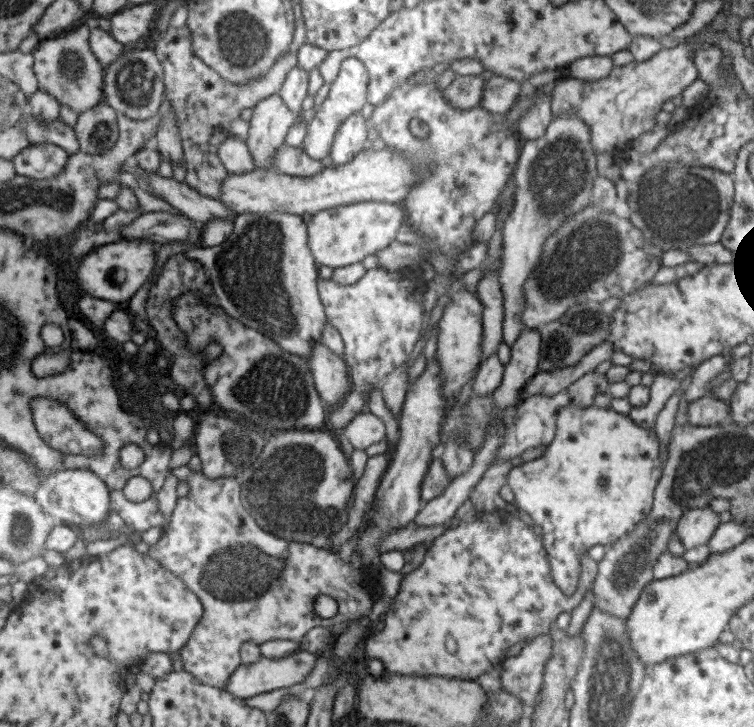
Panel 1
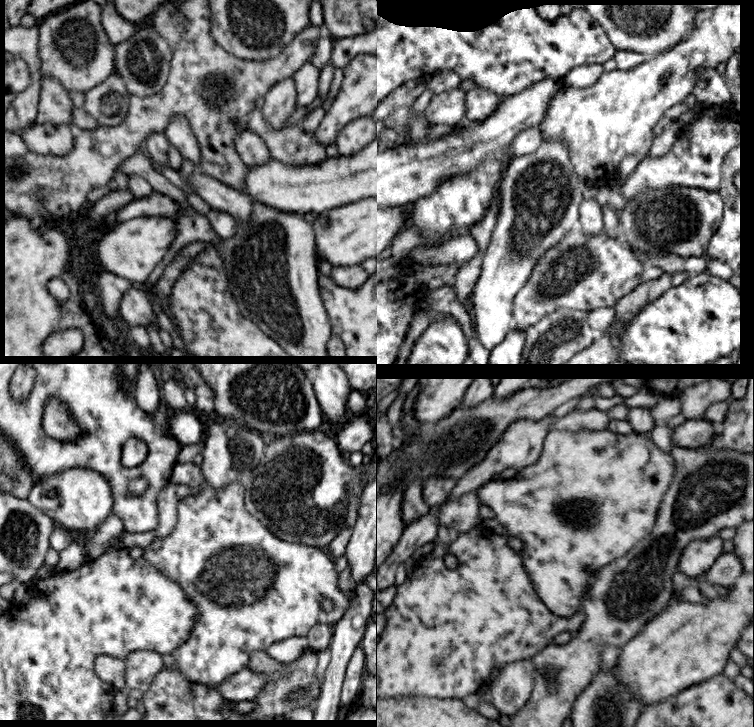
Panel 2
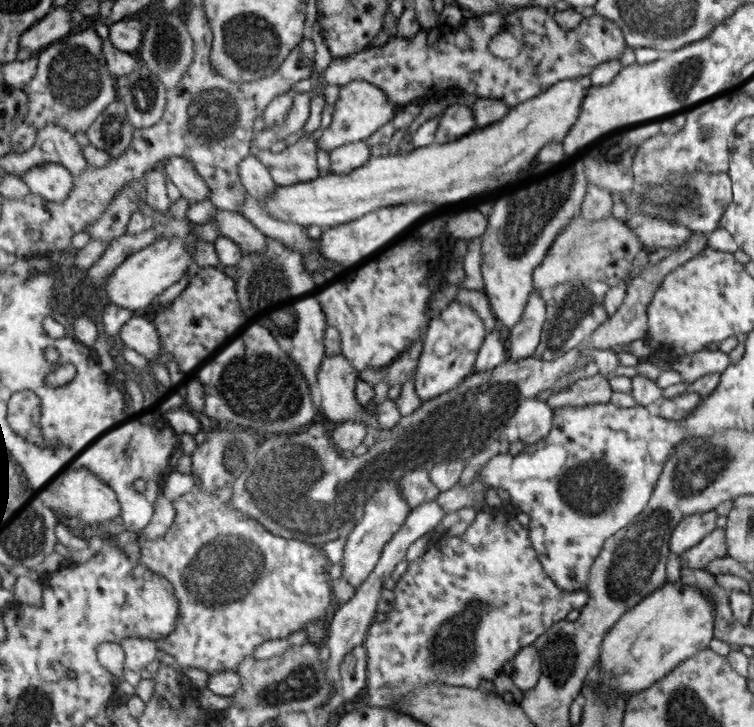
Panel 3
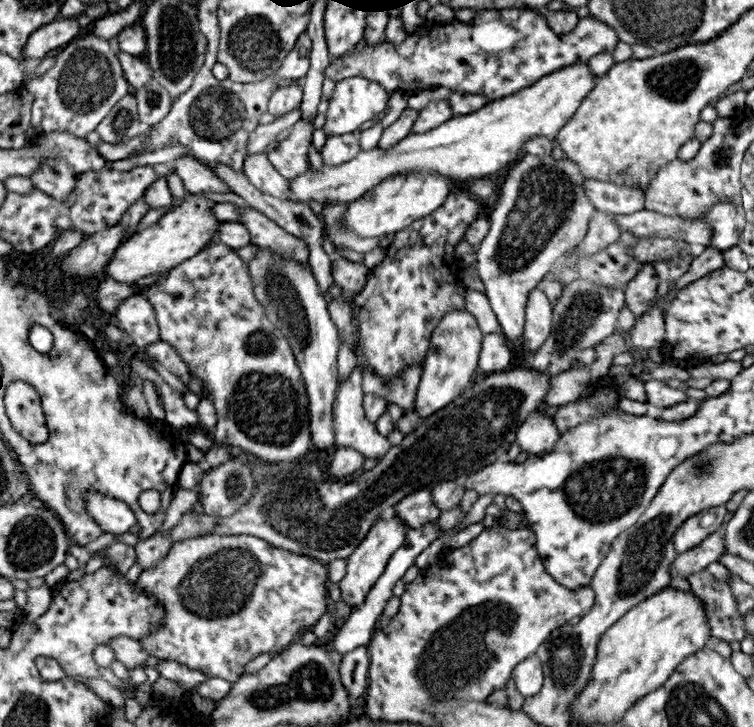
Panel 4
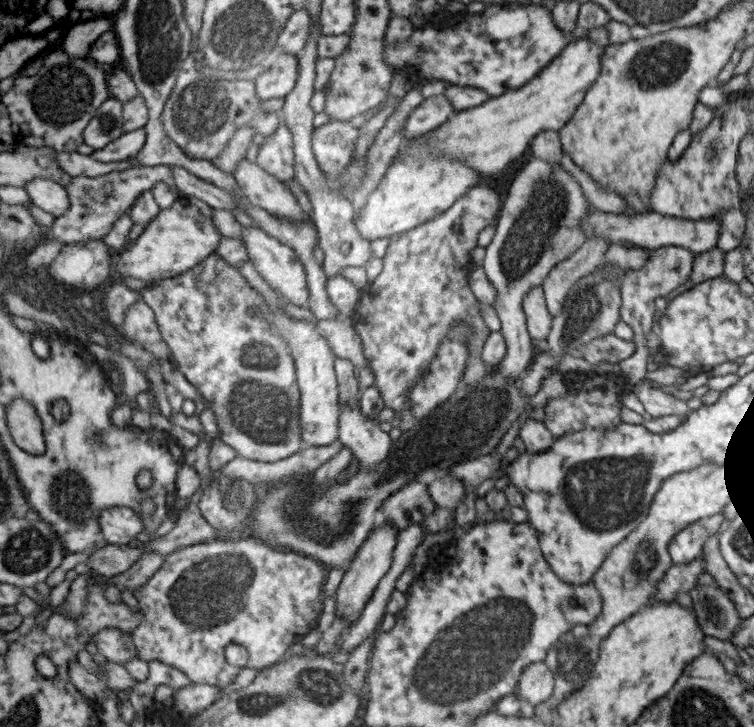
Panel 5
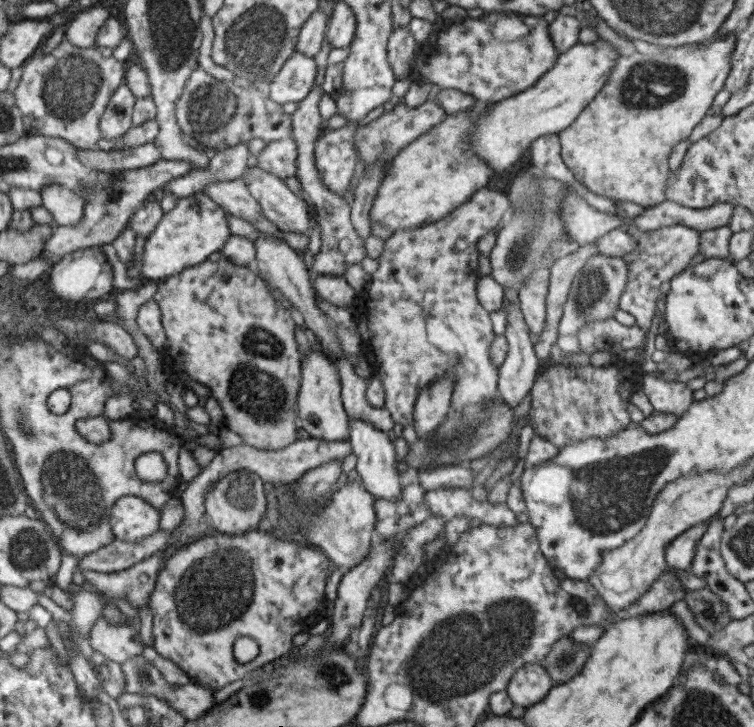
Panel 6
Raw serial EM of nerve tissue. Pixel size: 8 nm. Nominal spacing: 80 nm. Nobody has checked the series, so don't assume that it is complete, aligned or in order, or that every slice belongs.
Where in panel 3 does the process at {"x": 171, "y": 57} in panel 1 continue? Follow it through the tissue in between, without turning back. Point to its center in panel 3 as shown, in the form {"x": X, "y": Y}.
{"x": 207, "y": 120}

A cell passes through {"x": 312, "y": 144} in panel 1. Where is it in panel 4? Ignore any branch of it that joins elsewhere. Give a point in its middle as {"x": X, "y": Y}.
{"x": 356, "y": 100}

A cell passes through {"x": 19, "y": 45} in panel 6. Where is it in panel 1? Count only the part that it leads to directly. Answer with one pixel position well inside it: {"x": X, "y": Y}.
{"x": 64, "y": 11}

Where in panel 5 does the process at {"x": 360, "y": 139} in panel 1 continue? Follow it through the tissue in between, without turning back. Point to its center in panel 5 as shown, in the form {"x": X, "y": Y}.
{"x": 334, "y": 145}

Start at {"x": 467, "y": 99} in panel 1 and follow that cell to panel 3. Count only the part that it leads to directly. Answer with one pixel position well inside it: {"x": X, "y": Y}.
{"x": 457, "y": 120}

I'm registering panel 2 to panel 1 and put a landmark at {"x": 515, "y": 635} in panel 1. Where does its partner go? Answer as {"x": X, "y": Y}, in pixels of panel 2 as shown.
{"x": 500, "y": 650}

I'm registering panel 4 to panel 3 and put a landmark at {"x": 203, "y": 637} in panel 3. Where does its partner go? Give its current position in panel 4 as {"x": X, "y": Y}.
{"x": 203, "y": 641}

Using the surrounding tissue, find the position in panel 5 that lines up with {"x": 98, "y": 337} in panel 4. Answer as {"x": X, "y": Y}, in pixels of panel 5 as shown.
{"x": 98, "y": 343}

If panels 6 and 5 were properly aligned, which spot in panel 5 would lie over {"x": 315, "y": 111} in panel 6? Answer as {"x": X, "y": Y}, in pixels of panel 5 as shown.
{"x": 308, "y": 104}

